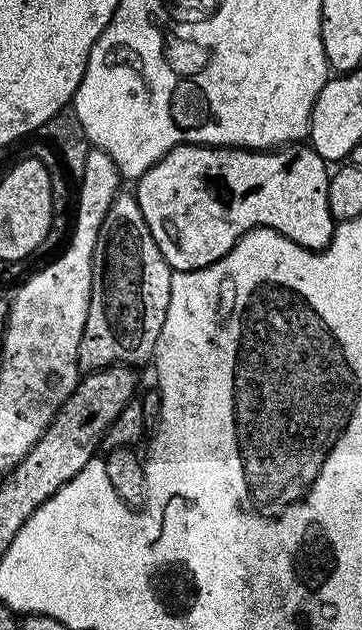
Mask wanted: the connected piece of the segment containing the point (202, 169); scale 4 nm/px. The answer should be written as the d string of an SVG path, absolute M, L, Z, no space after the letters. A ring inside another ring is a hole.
M180 143L179 146L171 148L160 156L161 160L150 162L149 166L140 172L136 180L135 194L139 201L139 209L143 209L143 221L147 221L147 229L151 229L151 237L155 237L155 245L159 245L159 253L167 261L167 265L173 268L174 272L198 271L215 261L219 261L227 253L231 253L240 239L248 231L254 231L256 227L266 227L272 231L277 231L283 237L295 241L300 247L305 247L308 251L324 251L333 239L333 229L335 220L331 209L327 205L327 189L329 188L330 168L327 160L319 157L312 146L309 145L286 145L280 149L270 149L267 151L251 151L248 149L234 149L231 147L206 147L200 143Z

